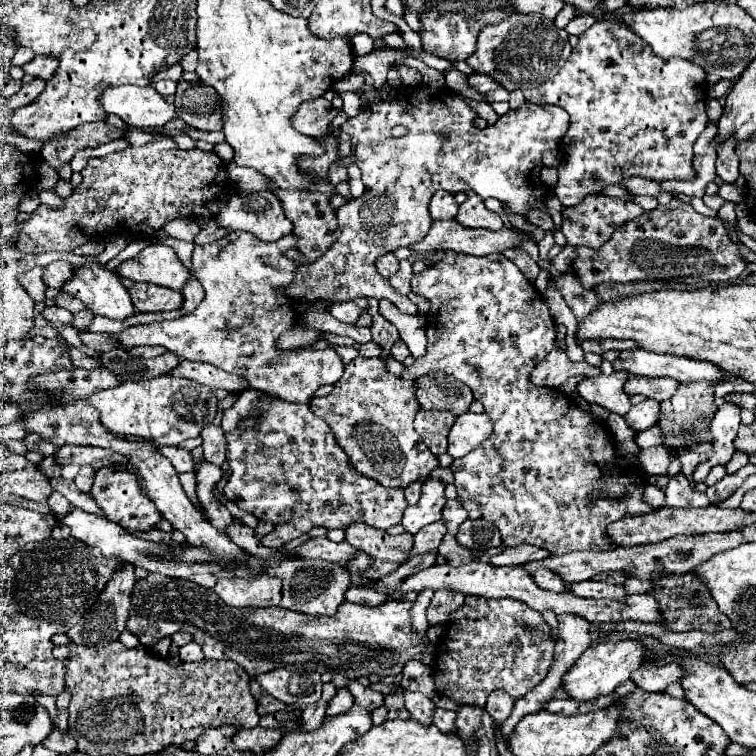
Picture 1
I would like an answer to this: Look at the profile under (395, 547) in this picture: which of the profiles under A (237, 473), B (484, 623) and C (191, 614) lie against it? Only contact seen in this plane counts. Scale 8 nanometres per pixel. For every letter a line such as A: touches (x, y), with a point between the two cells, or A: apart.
A: touches (367, 525)
B: apart
C: apart

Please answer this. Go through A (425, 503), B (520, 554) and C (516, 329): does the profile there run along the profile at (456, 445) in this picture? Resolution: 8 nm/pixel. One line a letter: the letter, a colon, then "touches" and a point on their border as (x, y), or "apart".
A: apart
B: apart
C: touches (482, 443)

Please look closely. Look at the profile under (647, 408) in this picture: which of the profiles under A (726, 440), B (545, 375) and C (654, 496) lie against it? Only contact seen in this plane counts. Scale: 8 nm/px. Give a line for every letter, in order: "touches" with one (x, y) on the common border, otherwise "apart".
A: apart
B: apart
C: apart

